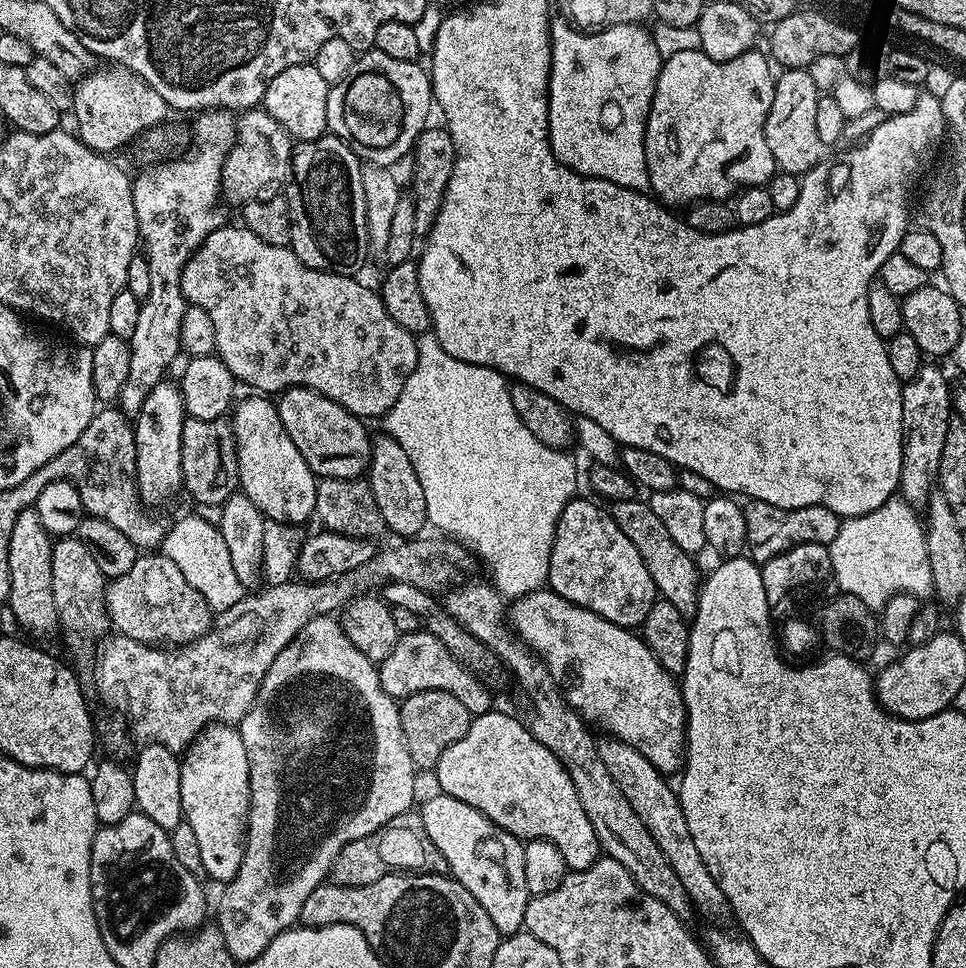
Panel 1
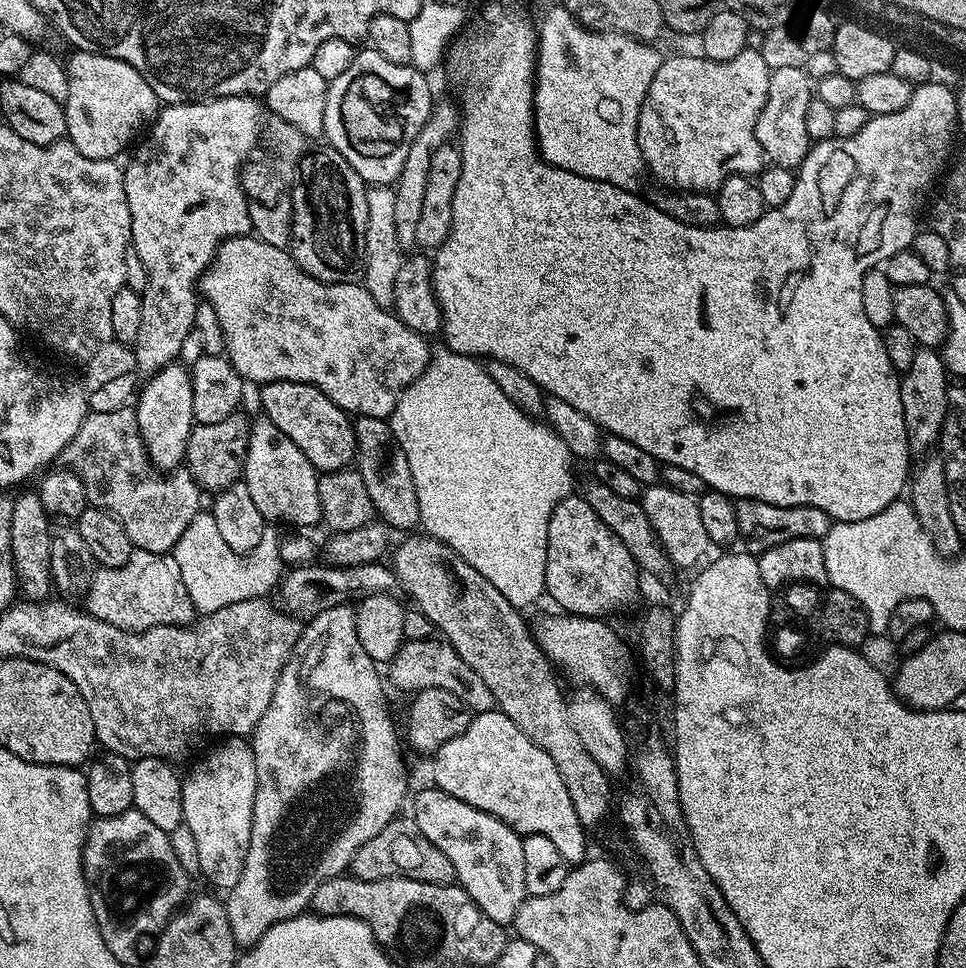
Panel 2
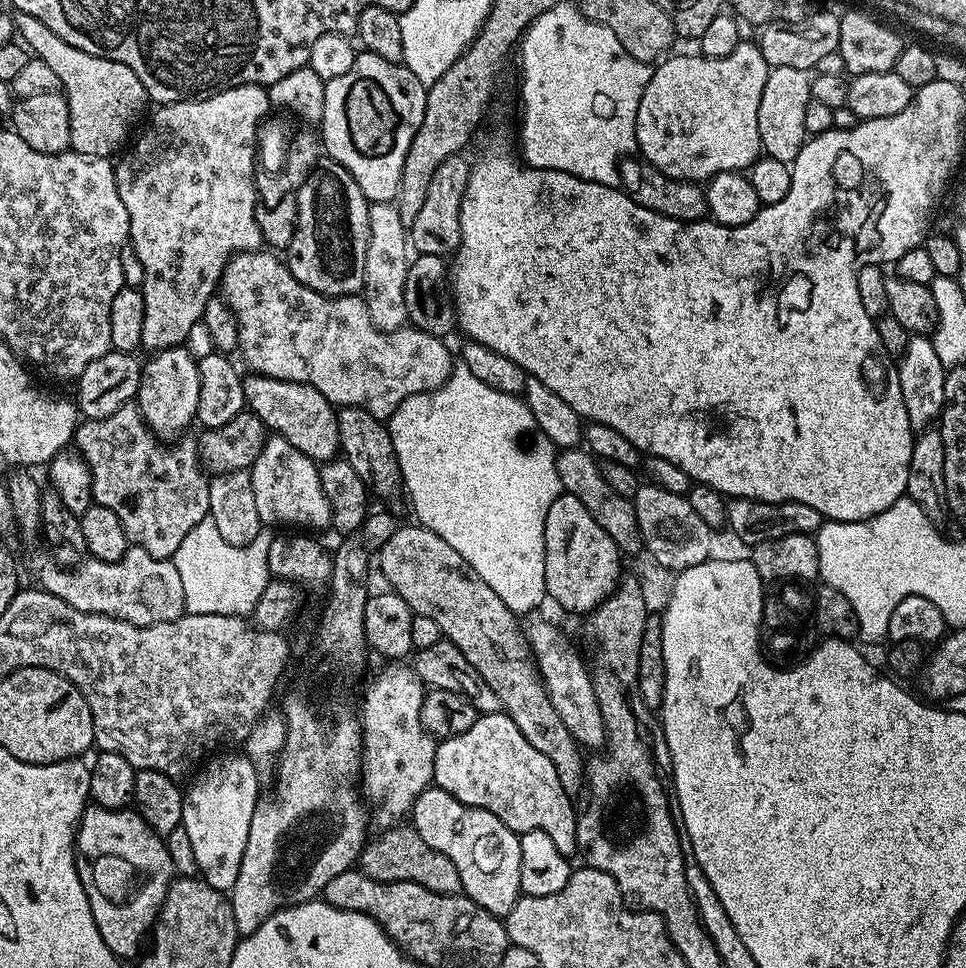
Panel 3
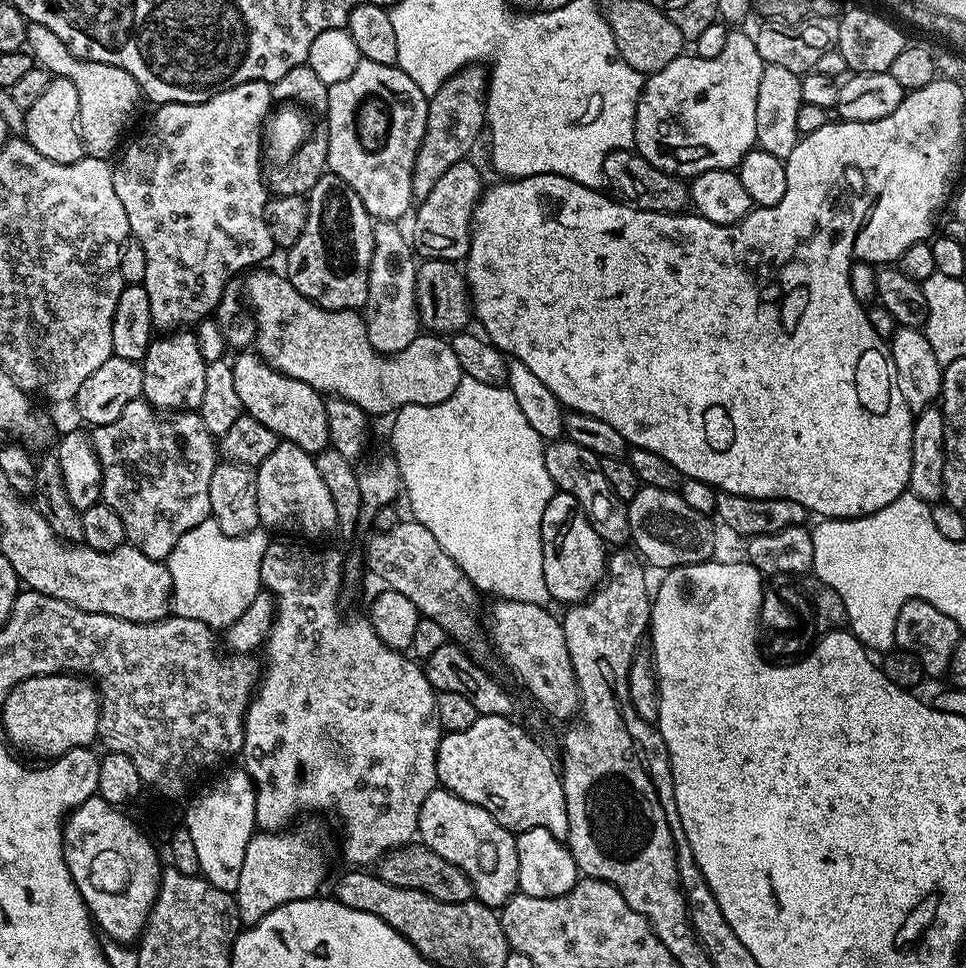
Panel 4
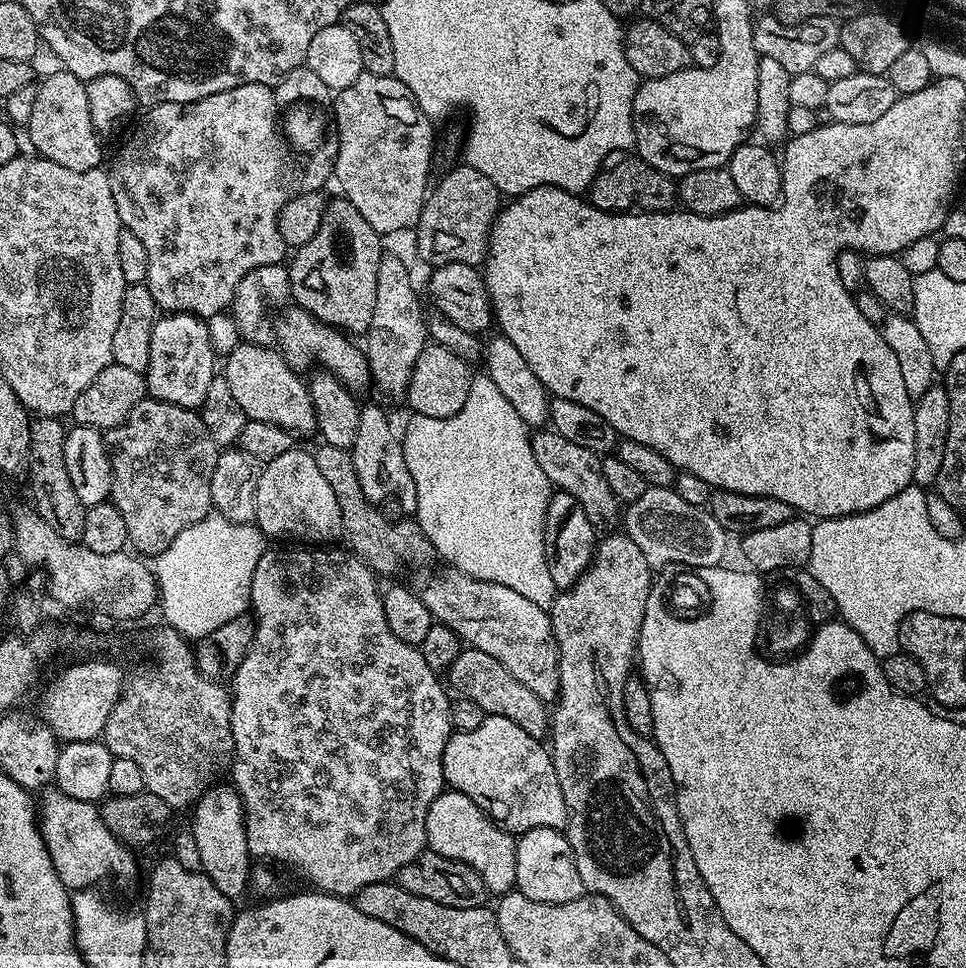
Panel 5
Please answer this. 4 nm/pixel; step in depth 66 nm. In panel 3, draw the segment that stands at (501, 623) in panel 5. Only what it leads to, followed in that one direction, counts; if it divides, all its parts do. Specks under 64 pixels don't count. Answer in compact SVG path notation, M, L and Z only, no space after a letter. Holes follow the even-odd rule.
M532 620L526 624L526 639L536 661L536 669L546 686L546 694L550 694L554 710L558 710L558 718L562 718L566 730L570 730L570 734L585 749L599 749L606 741L606 730L585 657L583 660L567 638L548 620Z

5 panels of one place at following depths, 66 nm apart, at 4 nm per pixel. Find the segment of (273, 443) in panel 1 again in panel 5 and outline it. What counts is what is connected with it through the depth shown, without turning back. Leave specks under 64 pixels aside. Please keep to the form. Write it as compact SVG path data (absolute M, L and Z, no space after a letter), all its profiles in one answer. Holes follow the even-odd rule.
M300 446L286 450L286 454L267 461L260 469L258 490L256 491L257 528L265 537L276 542L299 542L304 546L328 546L339 541L344 535L342 518L339 516L338 501L333 488L326 482L325 475L318 470L318 465L311 451L303 452Z

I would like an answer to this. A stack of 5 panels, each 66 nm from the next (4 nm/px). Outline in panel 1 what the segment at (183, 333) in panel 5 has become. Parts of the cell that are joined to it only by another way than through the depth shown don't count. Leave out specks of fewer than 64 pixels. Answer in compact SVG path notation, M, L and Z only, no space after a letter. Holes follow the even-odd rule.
M165 378L142 402L142 410L134 417L136 429L136 485L144 503L149 506L164 504L181 491L182 426L186 419L179 383Z

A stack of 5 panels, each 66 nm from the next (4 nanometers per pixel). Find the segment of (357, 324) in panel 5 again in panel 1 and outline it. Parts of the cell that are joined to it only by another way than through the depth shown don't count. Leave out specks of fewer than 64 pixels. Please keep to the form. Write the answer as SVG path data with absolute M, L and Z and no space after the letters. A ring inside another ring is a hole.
M331 134L297 143L292 153L291 181L286 199L292 219L290 247L294 255L311 268L355 277L356 268L363 266L364 259L370 256L370 249L366 234L366 198L362 195L362 162L353 154L350 146Z

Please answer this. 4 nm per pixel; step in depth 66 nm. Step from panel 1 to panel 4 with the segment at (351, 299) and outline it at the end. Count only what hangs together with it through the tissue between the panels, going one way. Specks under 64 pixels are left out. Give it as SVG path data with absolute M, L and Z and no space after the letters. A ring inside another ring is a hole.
M252 270L243 277L242 295L256 320L255 351L274 370L290 378L298 378L298 382L306 382L306 386L325 397L354 402L354 406L372 418L384 416L387 412L395 414L408 404L441 404L454 394L454 390L458 390L464 371L458 366L458 357L454 355L451 343L443 335L418 335L406 350L383 356L370 346L364 318L359 311L326 310L298 294L287 275L260 271L264 270Z

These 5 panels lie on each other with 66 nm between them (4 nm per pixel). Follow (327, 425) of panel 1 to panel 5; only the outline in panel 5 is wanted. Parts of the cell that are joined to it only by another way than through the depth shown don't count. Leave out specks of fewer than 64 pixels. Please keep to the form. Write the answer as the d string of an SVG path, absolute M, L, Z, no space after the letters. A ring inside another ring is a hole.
M240 342L231 353L223 357L222 375L249 420L270 422L293 434L316 432L314 402L310 402L308 385L301 373L291 368L275 347Z

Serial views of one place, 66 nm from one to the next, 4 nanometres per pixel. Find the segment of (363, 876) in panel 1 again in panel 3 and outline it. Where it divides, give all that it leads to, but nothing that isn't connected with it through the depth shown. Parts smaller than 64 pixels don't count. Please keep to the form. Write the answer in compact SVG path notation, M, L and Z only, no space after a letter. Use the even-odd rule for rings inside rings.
M411 826L389 827L378 840L371 839L358 857L359 871L365 872L378 882L414 882L418 886L426 886L426 890L434 890L434 894L458 896L463 893L462 878L458 878L458 866L446 858L434 846L429 846Z

